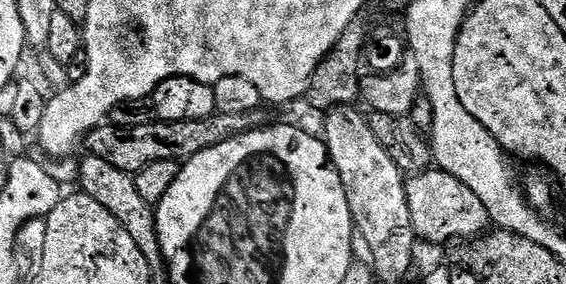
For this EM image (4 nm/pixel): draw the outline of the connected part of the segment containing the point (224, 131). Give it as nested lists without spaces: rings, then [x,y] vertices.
[[[259,110],[248,114],[224,114],[214,112],[203,120],[188,122],[155,122],[148,126],[116,126],[103,122],[86,134],[84,148],[91,156],[104,158],[104,162],[112,162],[116,170],[128,173],[144,170],[144,166],[152,166],[152,162],[168,162],[176,160],[185,162],[196,154],[208,150],[212,146],[220,146],[220,142],[228,142],[228,138],[236,138],[245,132],[252,132],[267,123],[265,111]]]

